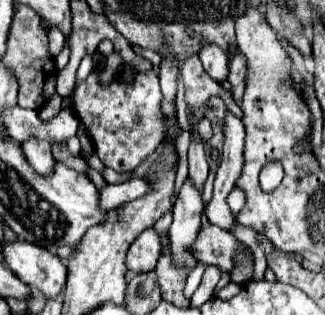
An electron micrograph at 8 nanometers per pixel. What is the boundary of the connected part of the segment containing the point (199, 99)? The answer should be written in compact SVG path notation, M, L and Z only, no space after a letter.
M192 56L186 60L184 66L180 66L180 74L186 86L186 112L190 118L190 112L200 108L211 96L223 98L227 109L239 118L243 117L241 106L238 105L231 93L214 81L202 67L200 58Z

